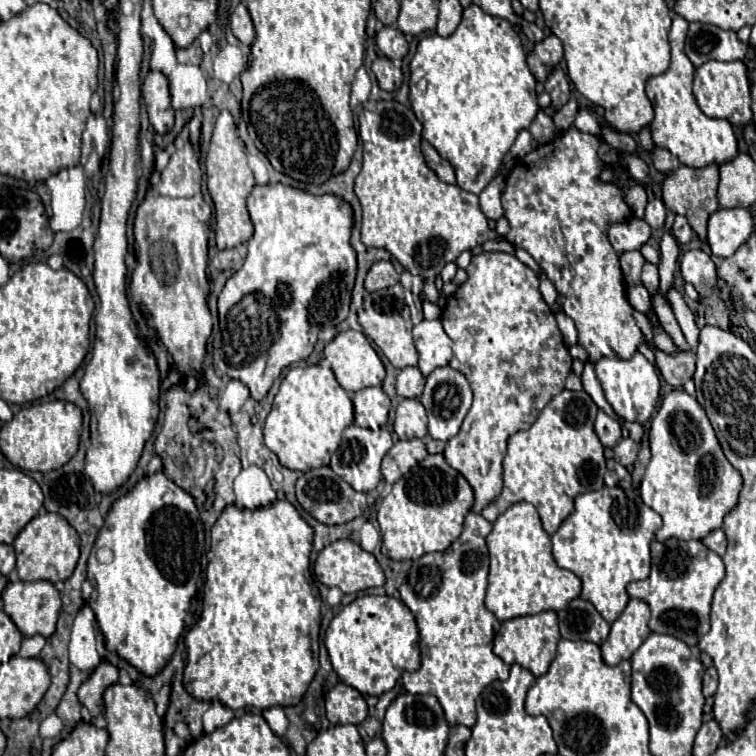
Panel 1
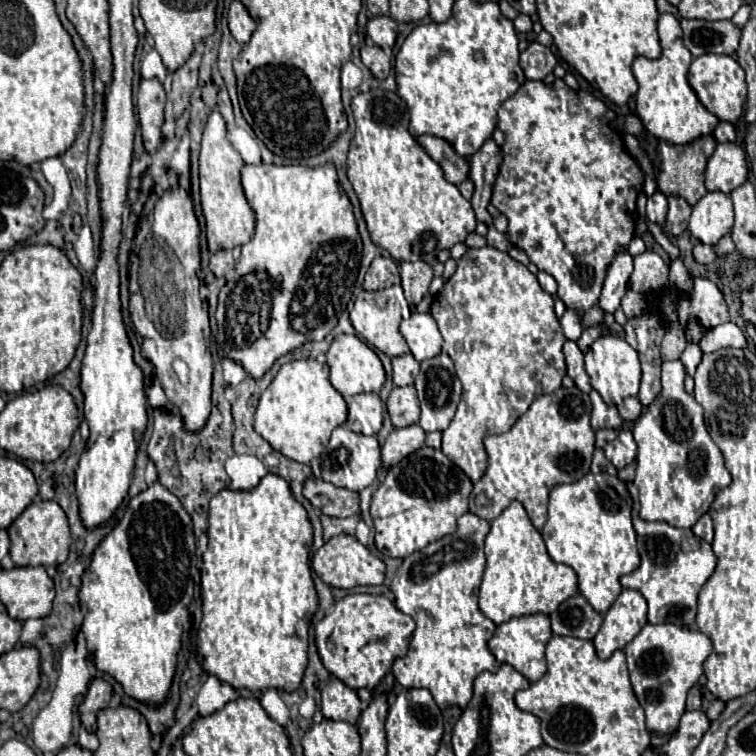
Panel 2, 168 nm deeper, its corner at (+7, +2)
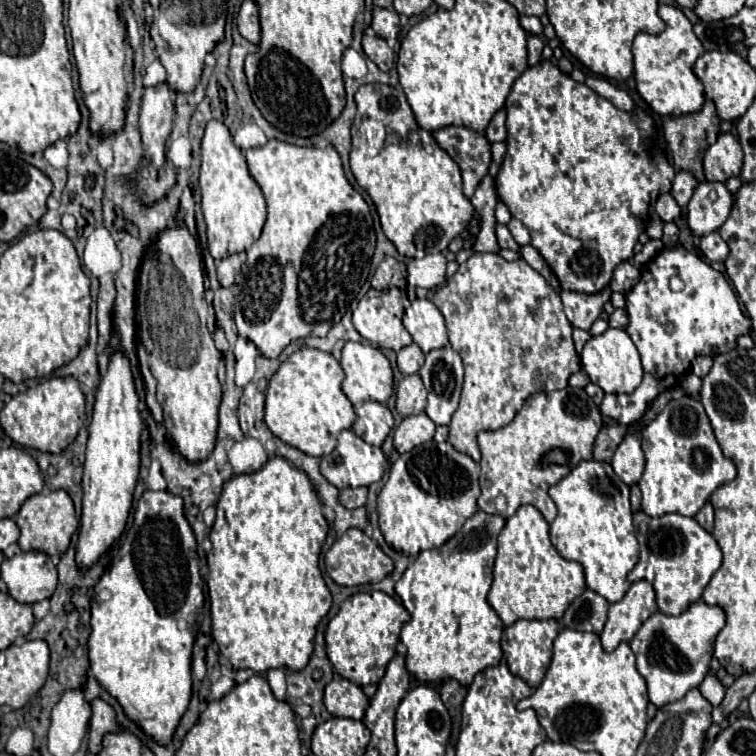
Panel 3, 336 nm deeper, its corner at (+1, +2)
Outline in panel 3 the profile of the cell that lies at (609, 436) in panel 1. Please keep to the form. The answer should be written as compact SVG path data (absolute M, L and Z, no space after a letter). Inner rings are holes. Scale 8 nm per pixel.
M683 246L675 248L675 250L663 250L655 256L655 260L651 260L647 264L647 268L643 268L641 272L641 278L639 282L627 292L627 314L629 314L629 326L627 326L627 334L631 336L633 344L637 346L639 354L641 354L641 362L643 362L643 370L645 370L645 376L643 376L643 382L641 386L631 394L631 396L613 396L613 394L607 394L601 402L601 414L611 418L613 422L619 422L619 424L633 424L637 420L641 420L641 416L645 414L645 410L649 408L651 400L667 388L667 380L663 376L669 376L669 374L685 374L689 368L691 368L691 362L697 354L711 354L711 348L717 346L719 352L729 352L735 348L735 338L739 334L749 334L751 330L751 320L743 314L737 298L735 298L735 292L733 288L729 286L729 282L725 280L725 276L717 270L713 270L709 264L705 264L697 254L691 254L687 252ZM673 276L679 276L683 280L683 290L679 292L673 292L669 282ZM667 324L673 324L675 326L675 332L669 334L665 332L665 326Z

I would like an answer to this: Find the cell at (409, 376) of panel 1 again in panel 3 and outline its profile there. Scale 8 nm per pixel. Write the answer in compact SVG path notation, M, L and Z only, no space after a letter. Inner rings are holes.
M417 344L405 346L403 350L397 352L397 366L403 376L417 374L419 368L423 366L423 362L425 362L425 354L421 352L421 348Z

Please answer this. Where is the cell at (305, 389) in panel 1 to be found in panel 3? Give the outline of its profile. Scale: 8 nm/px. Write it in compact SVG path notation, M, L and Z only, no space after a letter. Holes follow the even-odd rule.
M303 348L291 354L269 382L265 396L265 424L285 444L309 456L325 456L337 444L337 434L355 422L353 404L341 390L341 364L327 352Z

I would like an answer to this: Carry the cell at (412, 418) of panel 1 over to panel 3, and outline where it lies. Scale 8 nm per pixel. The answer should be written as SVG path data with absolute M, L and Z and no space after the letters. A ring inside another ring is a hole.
M419 374L405 376L397 386L397 412L401 416L413 416L425 410L427 390Z

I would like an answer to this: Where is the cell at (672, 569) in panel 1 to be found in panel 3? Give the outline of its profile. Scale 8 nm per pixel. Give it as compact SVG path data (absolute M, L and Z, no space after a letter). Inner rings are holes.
M643 510L633 514L633 522L637 522L637 540L641 546L641 558L637 566L627 574L629 582L649 580L657 594L659 612L667 612L671 616L679 616L691 600L699 600L711 576L721 566L721 550L715 538L703 530L695 518L687 518L681 514L665 514L659 518L647 516Z

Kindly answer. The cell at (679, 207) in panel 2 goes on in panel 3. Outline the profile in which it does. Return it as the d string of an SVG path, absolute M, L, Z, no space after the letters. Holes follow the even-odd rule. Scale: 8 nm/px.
M677 172L675 180L673 180L673 188L671 188L671 196L675 198L675 202L683 208L683 216L687 212L687 200L691 200L691 192L695 192L697 188L697 180L693 174L689 172Z

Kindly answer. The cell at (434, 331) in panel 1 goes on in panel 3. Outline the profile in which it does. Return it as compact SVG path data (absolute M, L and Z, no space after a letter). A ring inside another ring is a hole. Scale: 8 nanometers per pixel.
M427 298L411 302L409 310L403 314L403 326L425 354L449 344L443 314Z

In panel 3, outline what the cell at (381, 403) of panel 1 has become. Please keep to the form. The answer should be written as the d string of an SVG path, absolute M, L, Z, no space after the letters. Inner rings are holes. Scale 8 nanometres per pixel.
M363 402L355 408L357 420L353 424L353 432L361 436L365 442L373 446L381 446L387 434L393 428L393 414L381 402Z

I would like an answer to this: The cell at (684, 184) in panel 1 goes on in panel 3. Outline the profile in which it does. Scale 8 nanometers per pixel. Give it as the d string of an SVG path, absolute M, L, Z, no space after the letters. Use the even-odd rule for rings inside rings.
M707 100L705 108L701 112L695 112L695 114L685 114L685 116L679 116L679 118L663 118L663 134L665 134L665 140L667 140L667 148L669 148L669 154L671 154L671 164L677 172L685 170L685 172L691 172L697 182L703 182L705 176L703 176L703 156L707 152L707 148L711 144L715 144L717 136L719 136L719 116L715 112L715 106L711 100Z

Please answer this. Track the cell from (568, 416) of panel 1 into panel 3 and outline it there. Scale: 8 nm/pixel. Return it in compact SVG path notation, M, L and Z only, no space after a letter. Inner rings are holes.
M567 386L563 390L537 392L529 396L511 424L495 432L481 432L477 436L483 456L479 474L479 510L509 518L519 506L531 504L547 522L553 522L557 508L547 490L583 460L593 460L591 448L595 446L595 436L601 426L601 412L583 388Z

